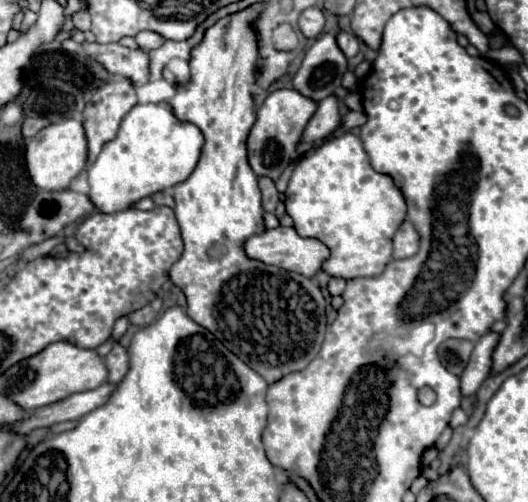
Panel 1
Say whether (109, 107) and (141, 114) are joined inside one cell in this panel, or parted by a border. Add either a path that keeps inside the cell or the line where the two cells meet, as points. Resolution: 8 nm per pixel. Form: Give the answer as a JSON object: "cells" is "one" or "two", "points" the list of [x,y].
{"cells":"two","points":[[88,165],[96,161],[97,156],[102,152],[102,147],[106,143],[116,138],[124,117],[138,104]]}

